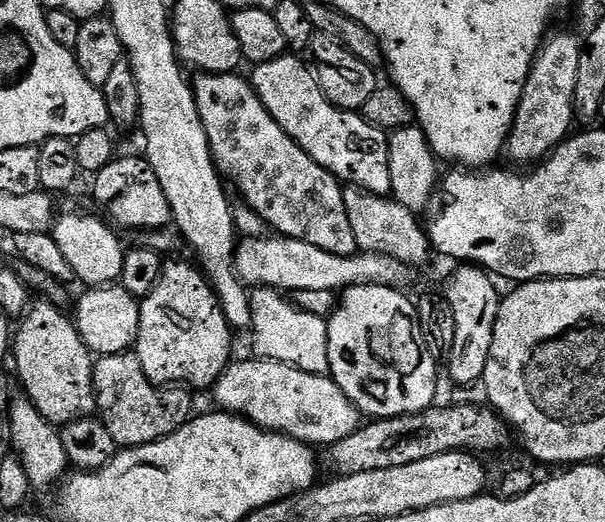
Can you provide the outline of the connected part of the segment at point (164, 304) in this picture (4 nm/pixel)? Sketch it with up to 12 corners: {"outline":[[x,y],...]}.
{"outline":[[163,263],[133,353],[164,388],[214,387],[231,334],[202,269]]}

